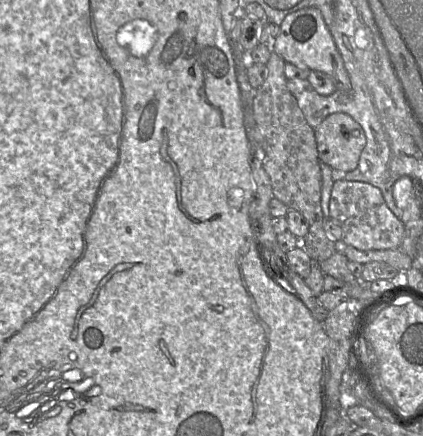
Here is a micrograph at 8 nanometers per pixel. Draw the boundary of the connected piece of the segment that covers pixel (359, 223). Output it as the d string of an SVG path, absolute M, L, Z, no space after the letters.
M337 180L332 187L329 208L330 218L342 228L342 246L369 251L396 249L402 243L405 225L388 208L380 189L376 186L361 181Z

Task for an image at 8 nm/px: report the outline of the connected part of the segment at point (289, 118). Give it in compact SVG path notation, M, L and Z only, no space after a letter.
M272 52L265 64L267 77L255 90L252 101L254 119L263 136L265 151L264 168L270 177L274 198L289 209L300 212L309 222L309 231L300 245L318 264L340 249L340 244L331 240L324 230L324 215L321 207L322 176L315 131L310 127L296 98L287 88L284 73L286 62Z

